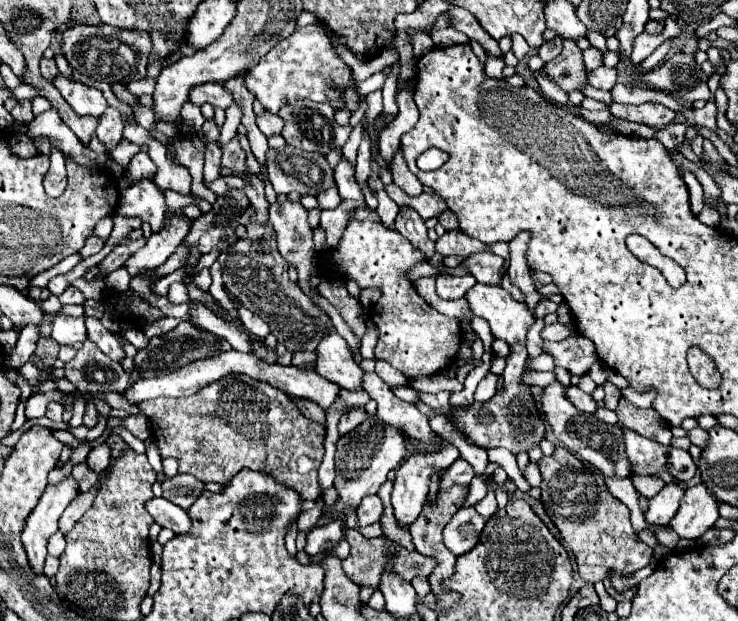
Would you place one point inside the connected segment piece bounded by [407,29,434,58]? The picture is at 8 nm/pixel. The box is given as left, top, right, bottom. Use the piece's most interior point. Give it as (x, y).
(422, 43)

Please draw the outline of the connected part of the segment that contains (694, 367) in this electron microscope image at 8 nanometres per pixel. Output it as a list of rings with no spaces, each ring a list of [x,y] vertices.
[[[699,346],[689,348],[687,362],[689,362],[689,370],[691,370],[691,374],[699,386],[705,386],[711,390],[721,386],[721,374],[717,374],[715,362]]]

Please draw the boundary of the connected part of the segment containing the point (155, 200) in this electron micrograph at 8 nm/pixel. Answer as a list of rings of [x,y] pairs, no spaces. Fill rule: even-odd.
[[[141,178],[139,182],[131,184],[117,206],[117,214],[123,216],[137,216],[143,222],[151,224],[153,232],[159,232],[163,226],[163,218],[167,214],[165,206],[165,196],[163,192],[155,186],[153,180]]]

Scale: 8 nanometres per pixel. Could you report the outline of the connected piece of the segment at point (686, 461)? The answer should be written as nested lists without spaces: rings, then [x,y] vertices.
[[[627,428],[623,432],[625,432],[625,452],[627,458],[631,460],[633,474],[669,472],[679,482],[687,482],[689,478],[695,476],[697,466],[687,450],[663,446]]]

